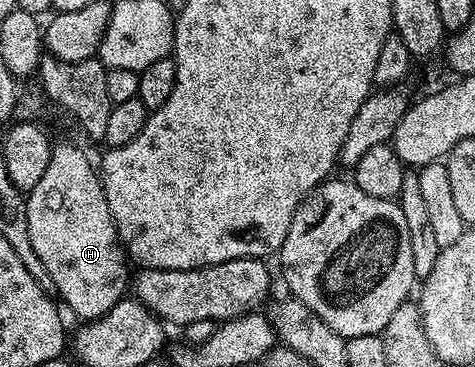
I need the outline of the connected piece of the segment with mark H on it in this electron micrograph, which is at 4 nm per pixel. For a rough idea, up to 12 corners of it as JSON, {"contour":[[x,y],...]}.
{"contour":[[52,147],[26,196],[31,246],[77,319],[125,295],[103,181]]}

